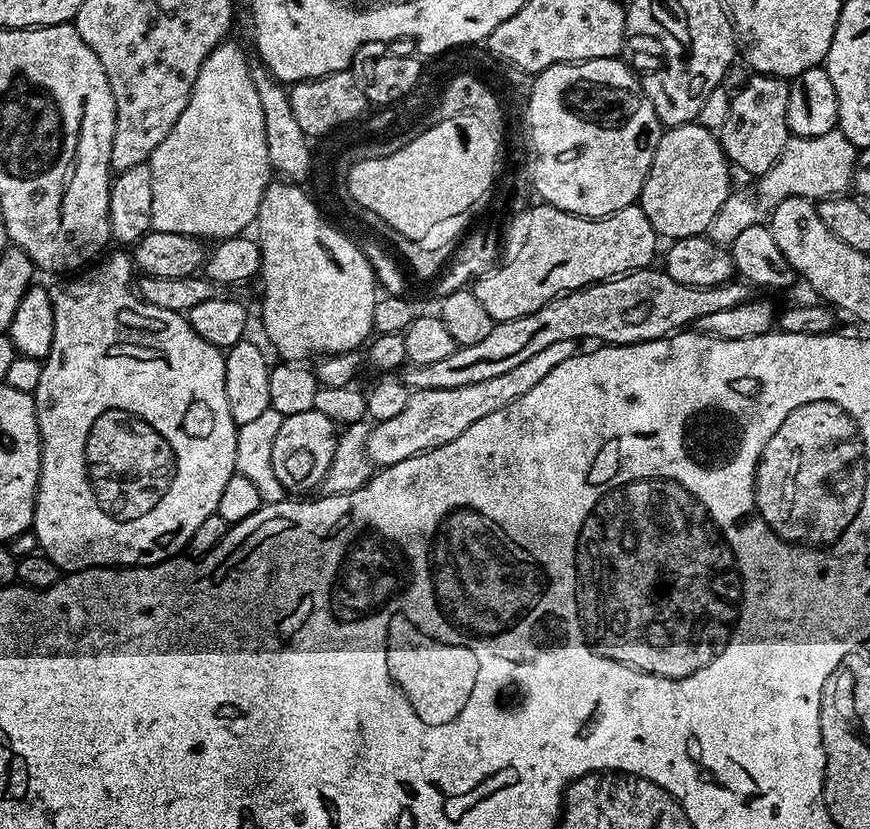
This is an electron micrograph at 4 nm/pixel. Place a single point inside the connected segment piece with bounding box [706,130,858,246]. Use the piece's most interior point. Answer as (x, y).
(813, 168)

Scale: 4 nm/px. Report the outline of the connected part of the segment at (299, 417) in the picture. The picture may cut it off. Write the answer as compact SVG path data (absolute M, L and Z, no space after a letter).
M310 411L306 414L294 414L285 416L278 430L277 437L274 438L273 444L273 466L274 474L278 474L278 482L292 494L308 494L311 490L319 489L323 479L326 478L326 472L334 458L338 428L326 414L318 411Z

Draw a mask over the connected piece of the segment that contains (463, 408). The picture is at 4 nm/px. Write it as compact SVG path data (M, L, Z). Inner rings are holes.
M575 340L553 342L551 346L546 346L540 353L534 354L534 358L526 358L526 362L514 366L514 370L506 370L506 374L498 374L498 378L486 378L486 382L474 382L470 386L454 386L450 390L415 389L409 395L406 410L400 411L395 418L386 418L371 425L368 438L370 460L376 466L397 464L406 458L416 456L419 452L427 452L430 448L437 448L458 438L458 434L462 434L462 430L474 426L474 422L478 422L478 418L486 418L486 414L494 414L494 410L502 410L502 406L522 398L522 394L526 394L529 390L534 390L534 386L538 386L538 382L542 382L542 378L546 378L546 374L550 374L550 370L556 369L561 362L566 362L566 358L575 356L577 351L578 344Z

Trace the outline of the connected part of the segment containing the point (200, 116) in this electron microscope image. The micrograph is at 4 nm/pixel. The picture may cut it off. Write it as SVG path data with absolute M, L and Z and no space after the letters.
M232 43L220 44L204 59L192 87L190 102L186 102L186 110L182 110L182 118L174 122L174 130L170 130L158 150L154 150L150 167L154 186L152 228L155 231L219 242L247 233L248 227L256 224L262 194L270 183L266 122L262 105L258 103L258 90L254 90L250 78L249 57L244 57L243 50Z

